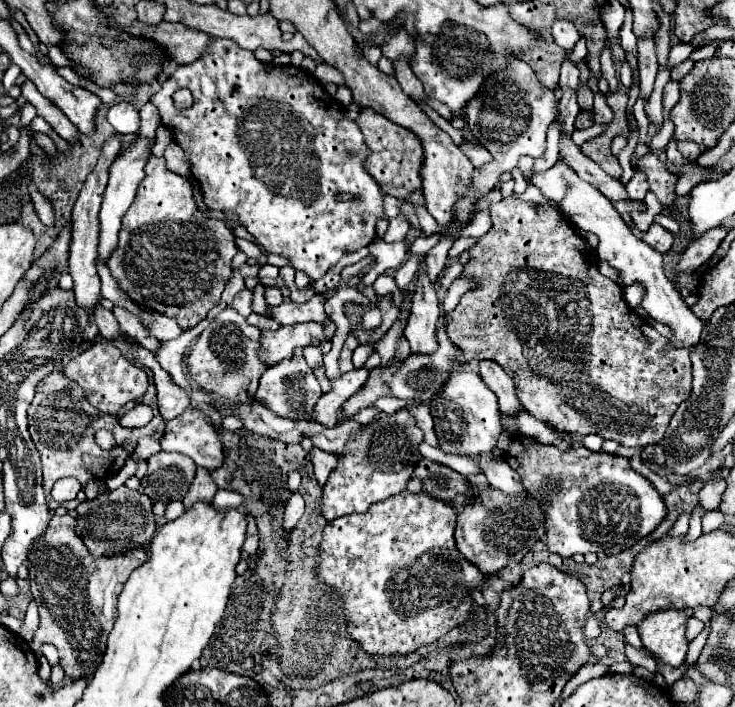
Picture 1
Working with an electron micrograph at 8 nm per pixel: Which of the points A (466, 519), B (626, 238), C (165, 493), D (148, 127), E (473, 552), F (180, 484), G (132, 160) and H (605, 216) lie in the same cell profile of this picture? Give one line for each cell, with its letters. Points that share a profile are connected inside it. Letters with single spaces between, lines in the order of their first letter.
A E
B H
C F
D
G

